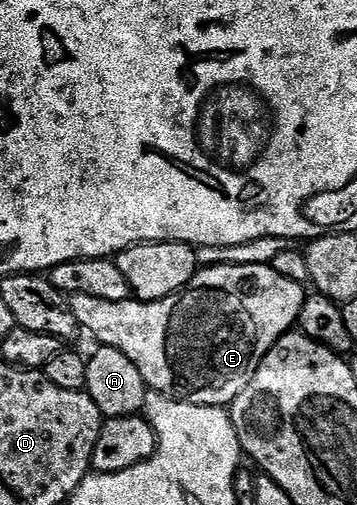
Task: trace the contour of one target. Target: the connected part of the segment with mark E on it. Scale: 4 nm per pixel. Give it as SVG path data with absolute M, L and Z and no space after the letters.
M231 264L198 269L197 275L182 290L163 300L116 302L99 300L99 296L74 294L69 298L69 307L84 333L86 330L94 334L101 346L123 352L123 356L139 368L150 391L176 398L178 402L225 408L237 399L247 384L251 384L255 368L259 368L270 348L297 326L297 317L307 297L305 289L302 283L279 276L272 265Z

